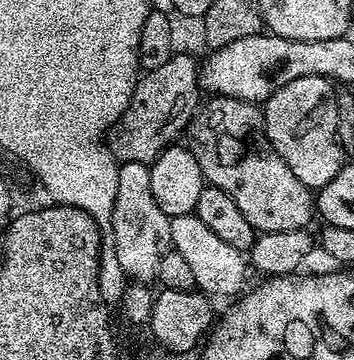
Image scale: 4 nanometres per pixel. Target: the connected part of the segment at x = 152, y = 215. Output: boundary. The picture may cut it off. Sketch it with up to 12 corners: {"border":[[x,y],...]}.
{"border":[[122,162],[109,236],[126,278],[147,283],[171,223],[151,166]]}

